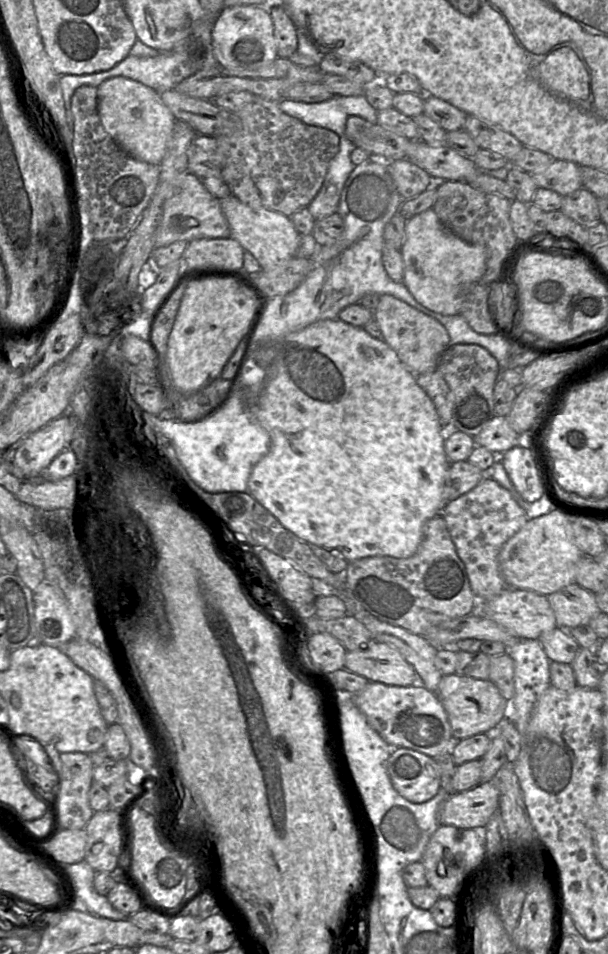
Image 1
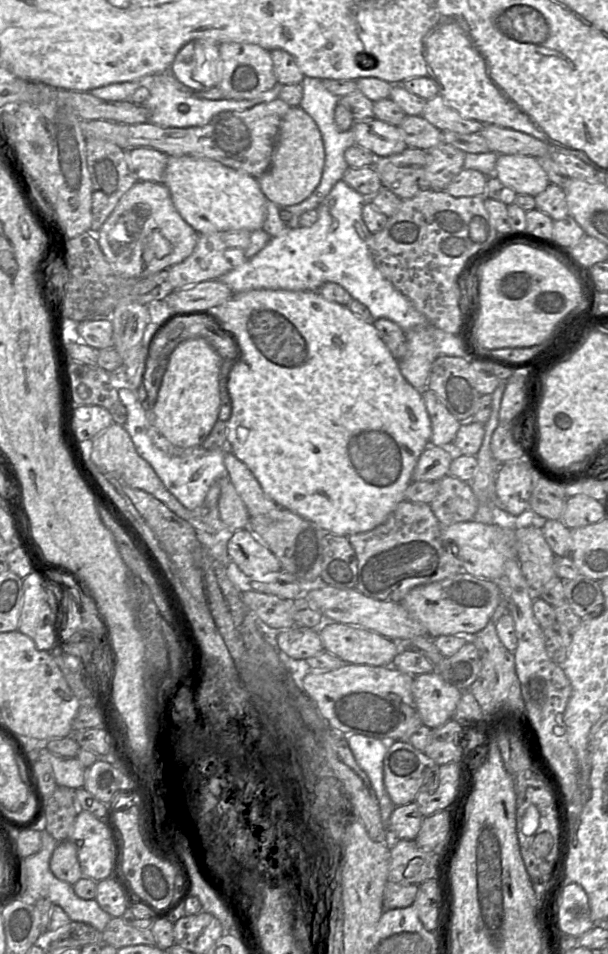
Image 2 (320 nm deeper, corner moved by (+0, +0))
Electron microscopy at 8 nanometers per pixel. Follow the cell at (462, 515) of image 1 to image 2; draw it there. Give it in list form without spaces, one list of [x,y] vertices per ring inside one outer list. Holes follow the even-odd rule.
[[[447,475],[438,482],[438,495],[429,505],[441,526],[473,521],[478,500],[470,484],[452,475]]]

